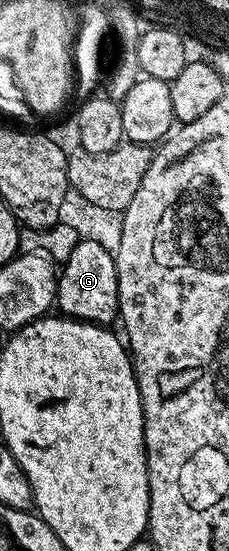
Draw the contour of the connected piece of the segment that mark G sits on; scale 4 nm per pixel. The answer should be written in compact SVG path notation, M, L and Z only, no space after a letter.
M80 239L70 253L68 261L63 262L56 282L56 305L59 312L66 317L74 317L78 321L93 321L95 325L111 326L117 320L120 311L118 299L118 275L114 253L102 247L97 241Z

